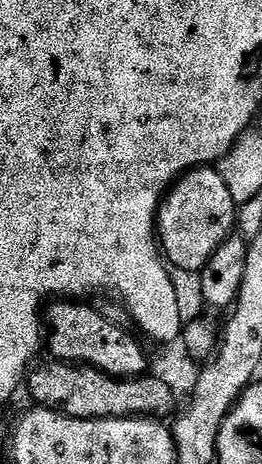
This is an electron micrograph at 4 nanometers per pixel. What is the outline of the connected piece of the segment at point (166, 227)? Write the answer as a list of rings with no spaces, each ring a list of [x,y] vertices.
[[[204,165],[179,176],[159,204],[157,238],[166,262],[176,272],[198,273],[237,227],[237,204],[214,166]]]

